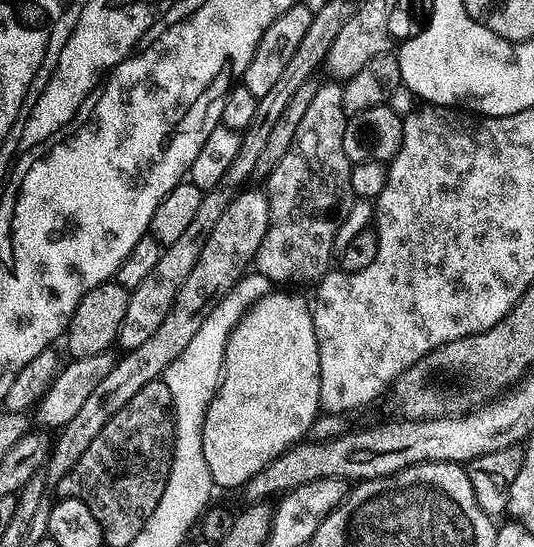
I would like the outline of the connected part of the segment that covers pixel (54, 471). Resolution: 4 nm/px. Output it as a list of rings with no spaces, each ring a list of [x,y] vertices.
[[[247,186],[232,198],[232,202],[228,202],[228,210],[224,210],[224,215],[216,221],[216,226],[212,226],[212,234],[208,234],[208,242],[204,242],[204,250],[200,250],[196,266],[192,266],[188,278],[184,278],[184,286],[180,286],[172,302],[172,310],[168,310],[168,318],[160,322],[156,334],[152,334],[148,342],[125,353],[121,357],[123,360],[119,359],[110,367],[106,377],[85,400],[84,406],[80,406],[76,418],[72,418],[72,422],[68,422],[57,433],[58,440],[56,436],[44,466],[47,485],[54,486],[61,480],[65,481],[76,462],[80,462],[80,454],[88,450],[92,438],[96,438],[96,434],[100,434],[100,430],[108,426],[108,418],[124,410],[124,406],[132,402],[132,397],[138,391],[144,390],[148,382],[159,379],[166,368],[176,362],[180,354],[184,354],[184,346],[188,346],[188,341],[196,335],[196,330],[200,330],[204,318],[212,314],[212,310],[226,295],[235,291],[234,283],[245,274],[249,264],[251,267],[255,263],[269,221],[268,198],[261,187]]]

